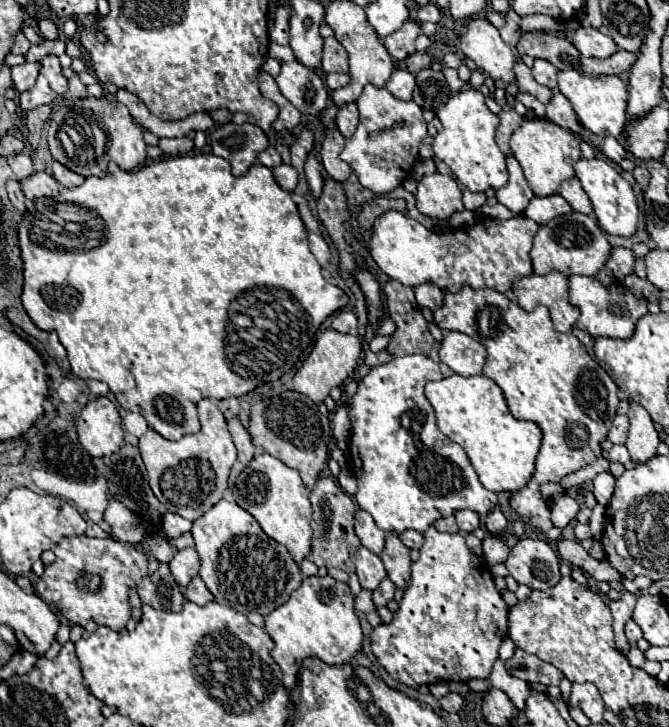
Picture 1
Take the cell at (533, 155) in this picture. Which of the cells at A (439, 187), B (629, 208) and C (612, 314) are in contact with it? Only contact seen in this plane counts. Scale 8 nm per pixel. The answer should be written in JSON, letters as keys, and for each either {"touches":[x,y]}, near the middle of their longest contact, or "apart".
{"A":"apart","B":{"touches":[573,167]},"C":"apart"}

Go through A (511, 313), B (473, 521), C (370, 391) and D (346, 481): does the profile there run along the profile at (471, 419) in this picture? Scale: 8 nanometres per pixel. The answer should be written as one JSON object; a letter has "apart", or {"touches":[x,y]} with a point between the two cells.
{"A":{"touches":[519,419]},"B":"apart","C":{"touches":[451,439]},"D":"apart"}

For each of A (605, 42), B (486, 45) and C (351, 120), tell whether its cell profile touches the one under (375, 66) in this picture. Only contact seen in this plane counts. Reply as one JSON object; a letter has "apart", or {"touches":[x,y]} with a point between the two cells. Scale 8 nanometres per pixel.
{"A":"apart","B":"apart","C":{"touches":[347,103]}}

